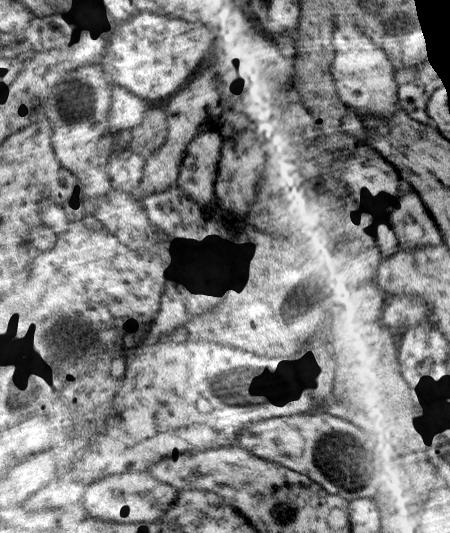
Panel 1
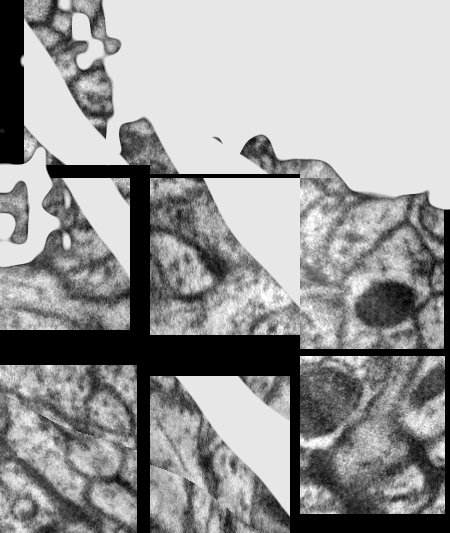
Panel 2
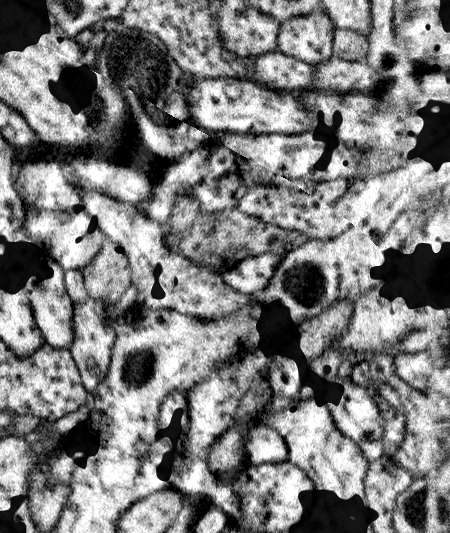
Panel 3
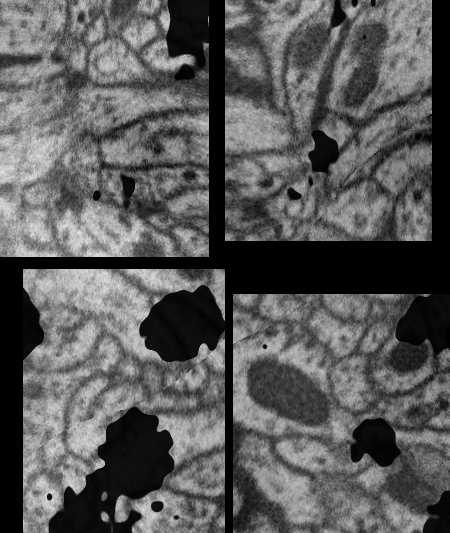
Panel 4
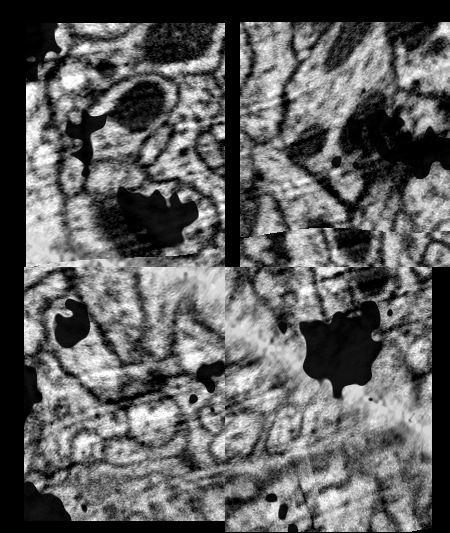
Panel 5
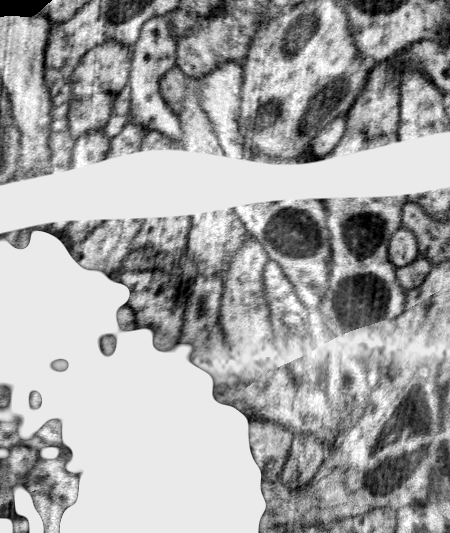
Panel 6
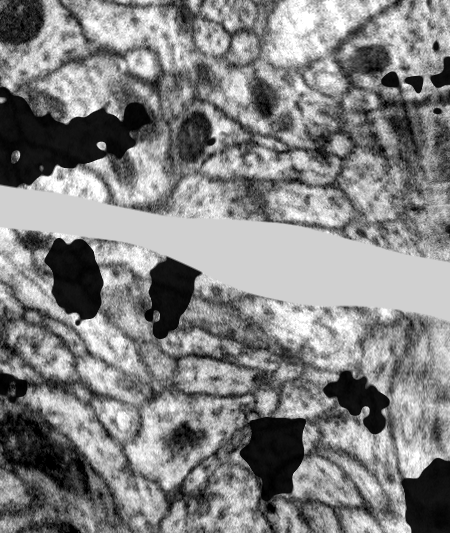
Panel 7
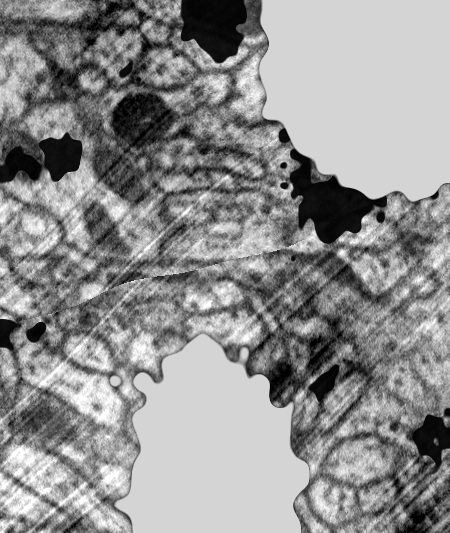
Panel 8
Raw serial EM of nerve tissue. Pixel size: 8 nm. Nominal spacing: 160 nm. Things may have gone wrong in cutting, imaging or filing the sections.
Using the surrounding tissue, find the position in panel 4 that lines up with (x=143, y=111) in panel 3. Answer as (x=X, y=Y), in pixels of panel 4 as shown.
(x=325, y=67)

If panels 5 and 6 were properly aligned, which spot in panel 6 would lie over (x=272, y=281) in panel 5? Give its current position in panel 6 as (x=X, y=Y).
(x=246, y=312)

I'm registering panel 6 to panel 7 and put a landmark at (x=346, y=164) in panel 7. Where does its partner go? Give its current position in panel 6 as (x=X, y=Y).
(x=361, y=375)

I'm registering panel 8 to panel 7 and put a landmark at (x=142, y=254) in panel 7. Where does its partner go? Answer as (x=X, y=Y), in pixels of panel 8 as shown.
(x=124, y=245)

